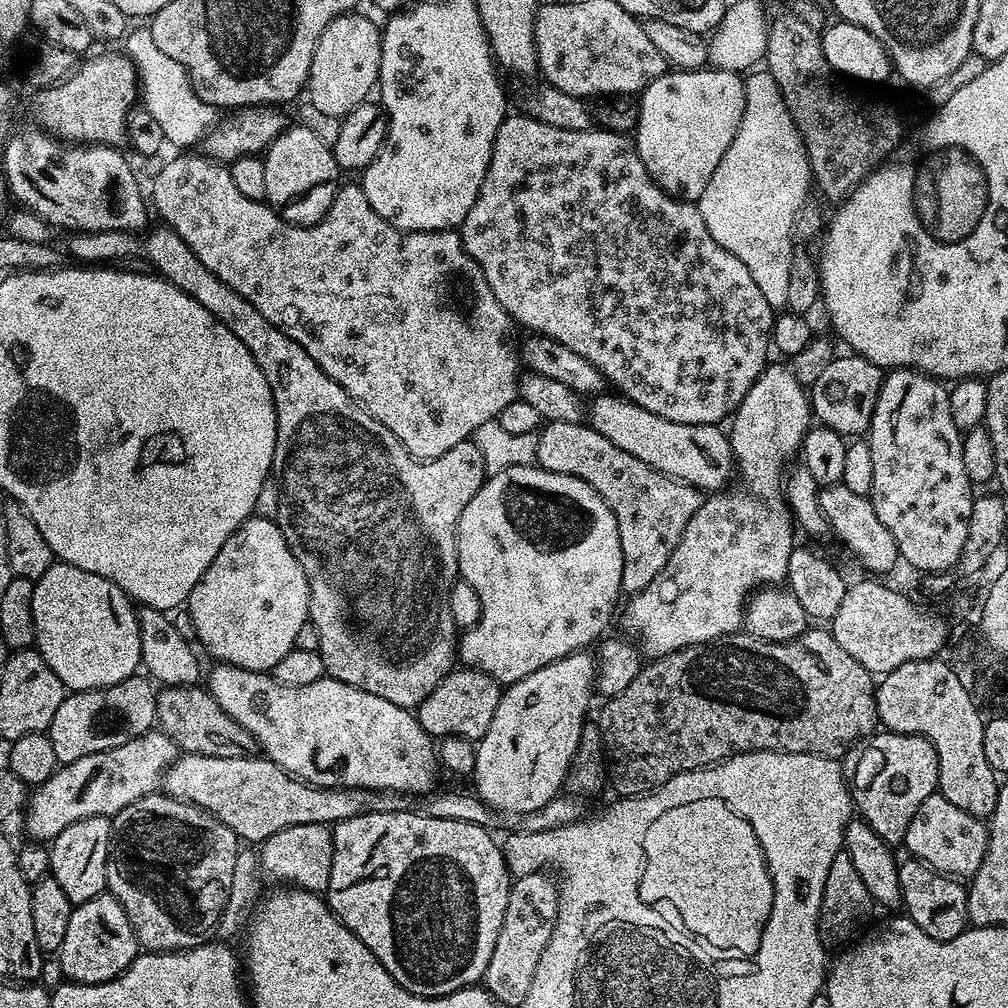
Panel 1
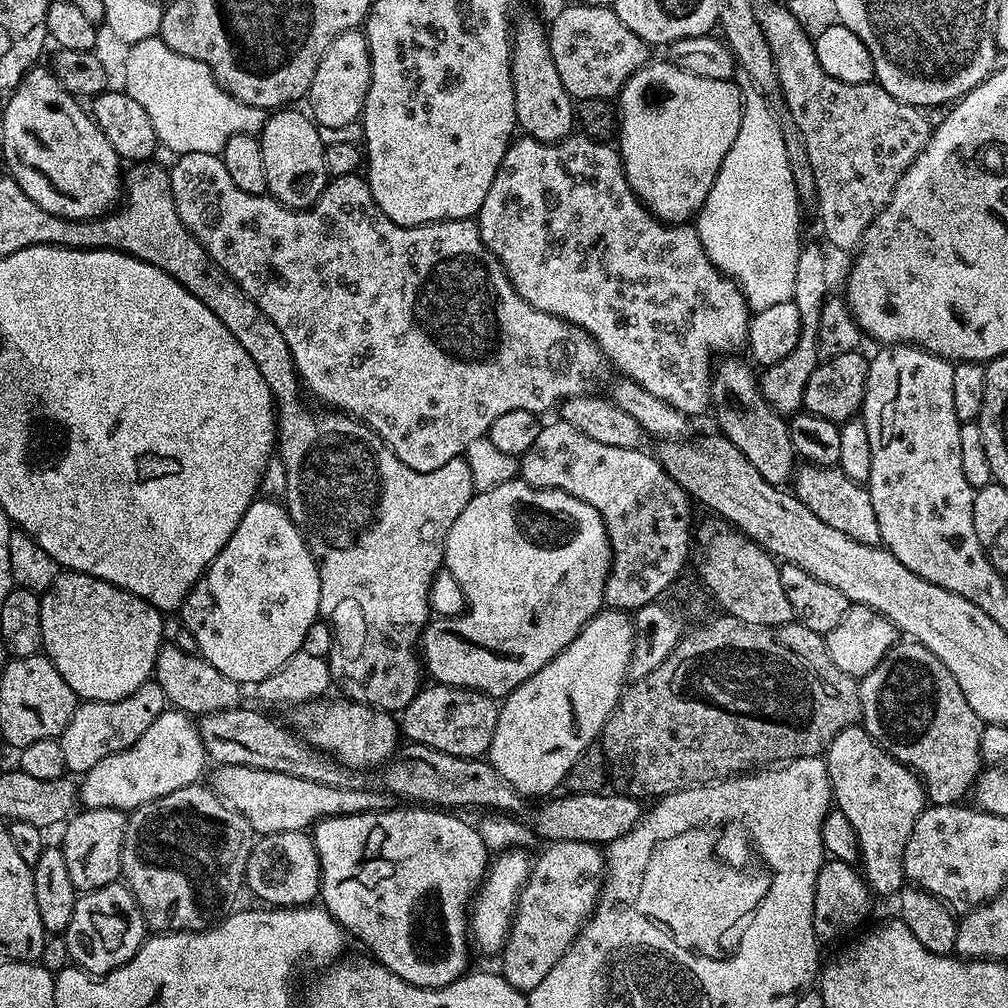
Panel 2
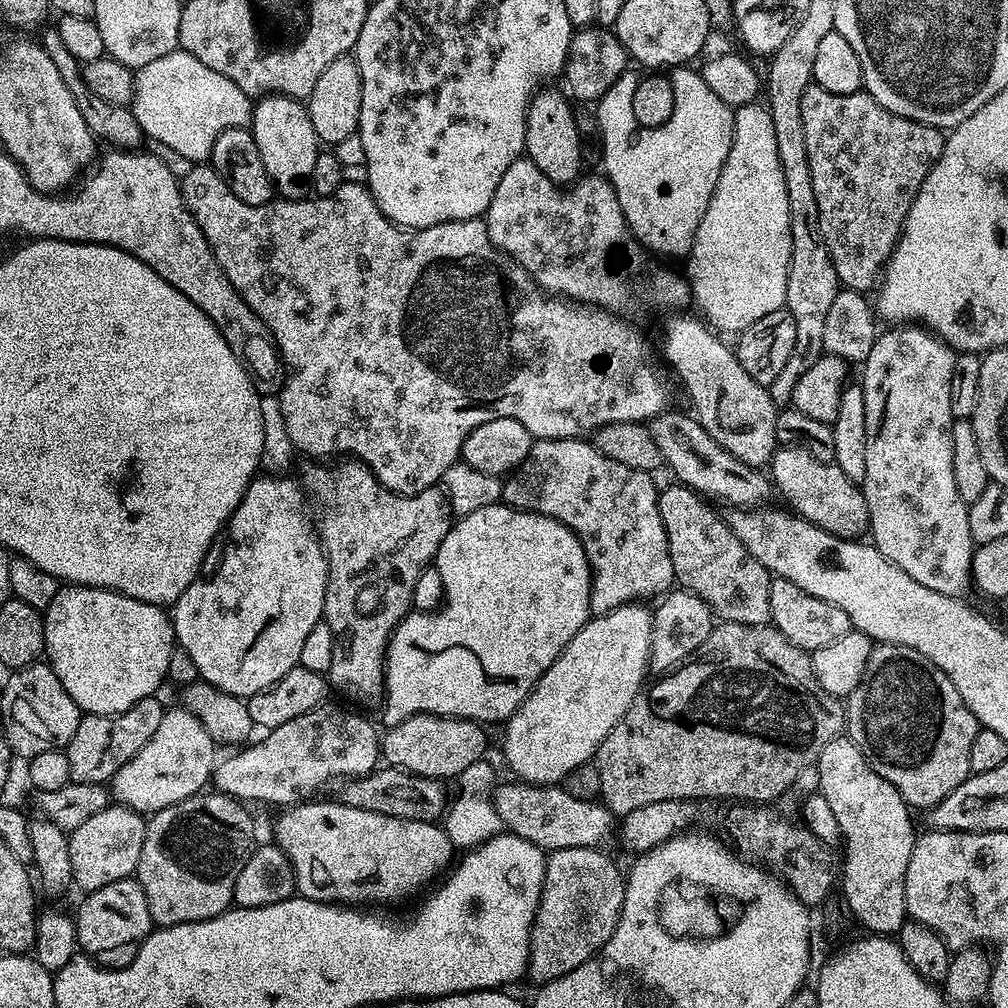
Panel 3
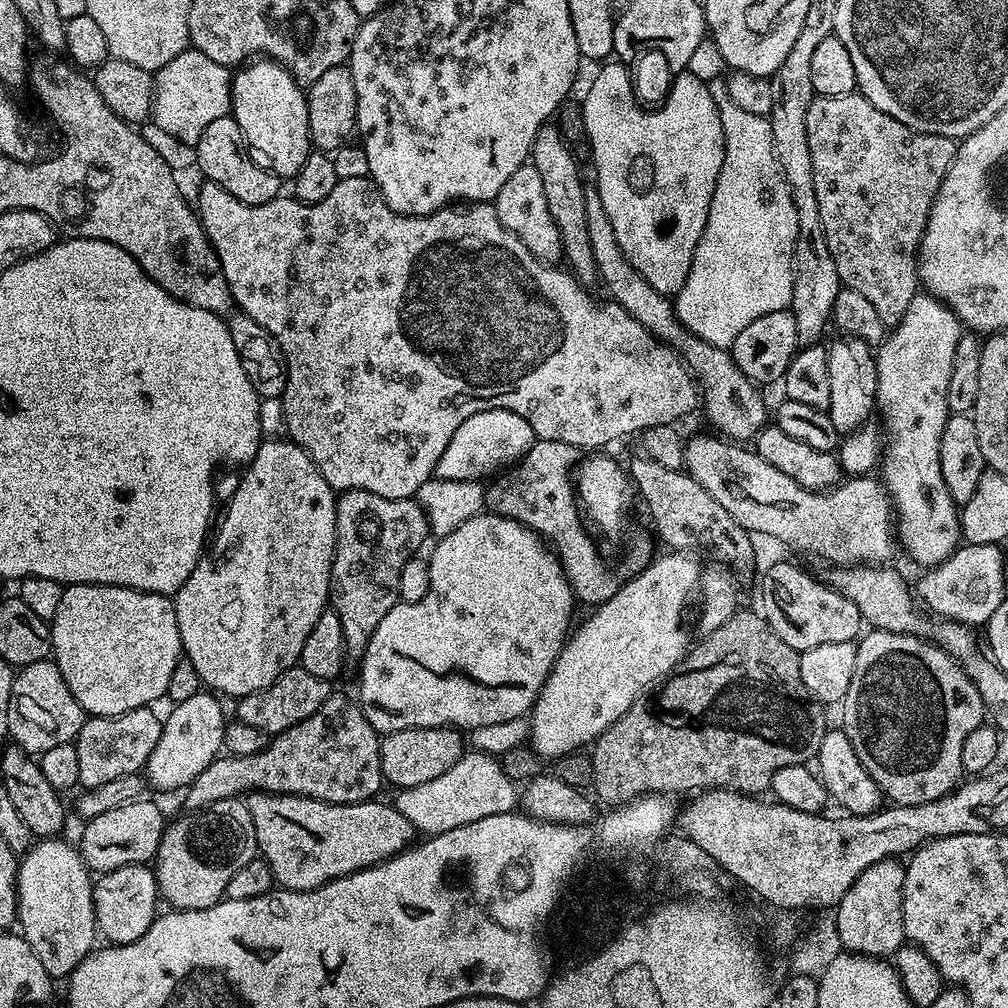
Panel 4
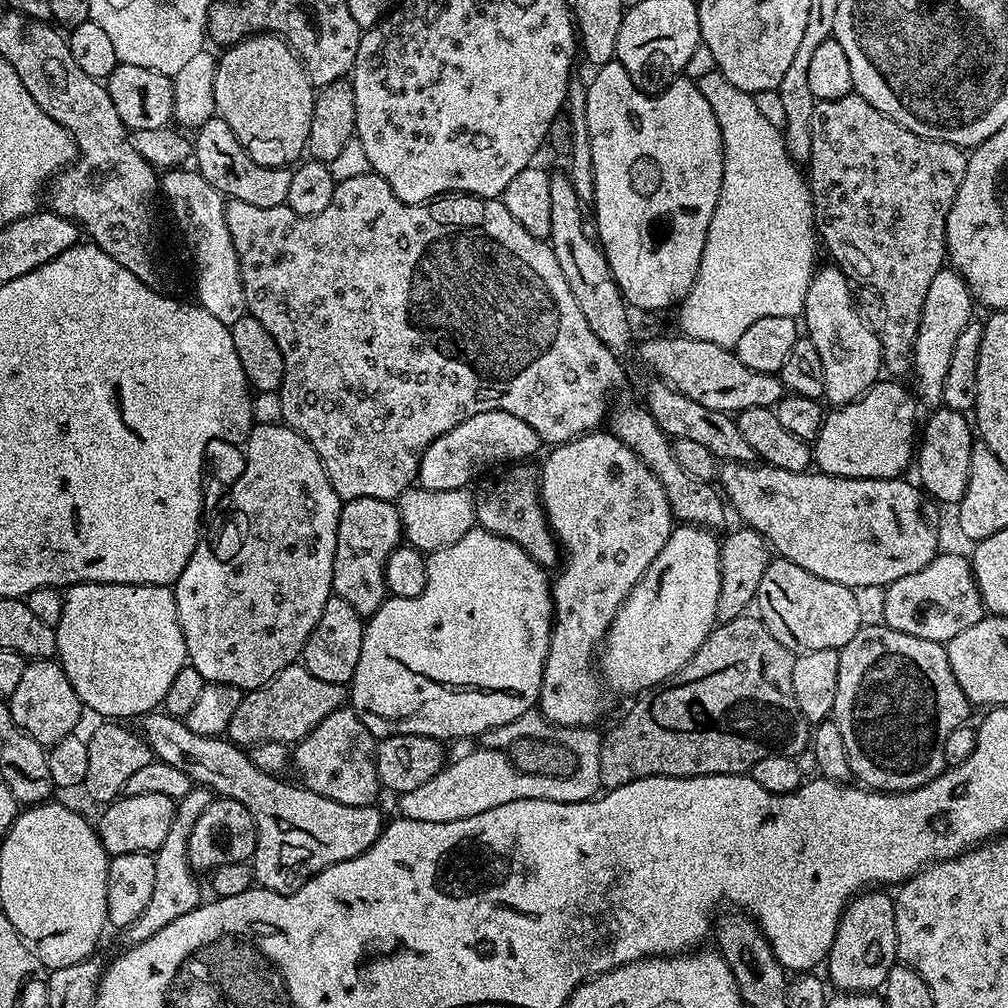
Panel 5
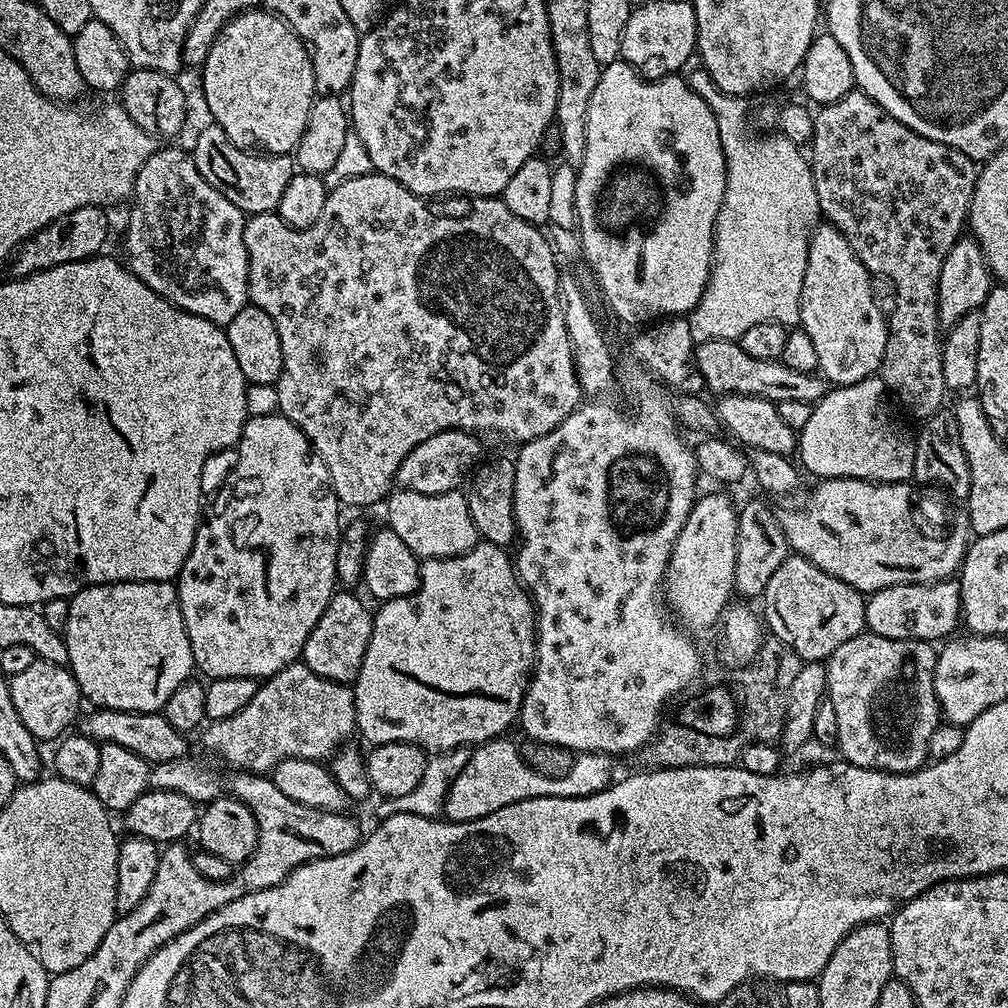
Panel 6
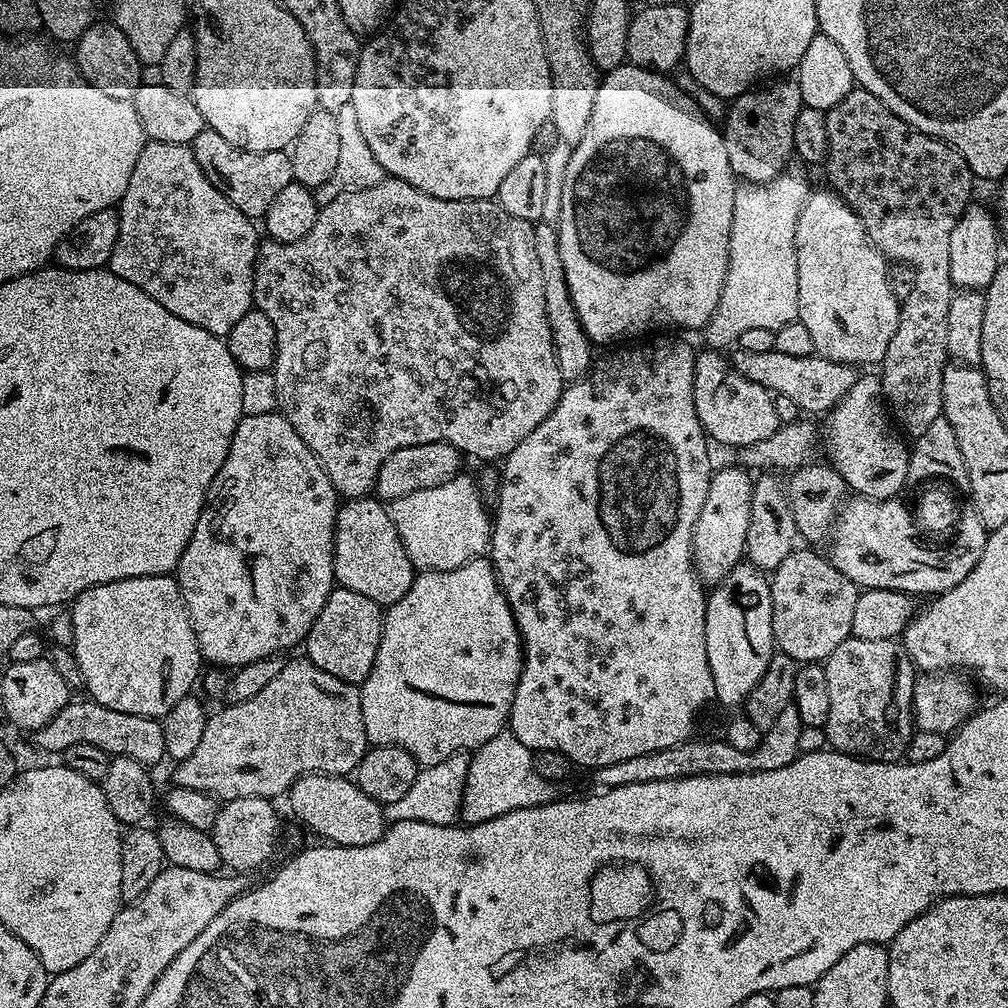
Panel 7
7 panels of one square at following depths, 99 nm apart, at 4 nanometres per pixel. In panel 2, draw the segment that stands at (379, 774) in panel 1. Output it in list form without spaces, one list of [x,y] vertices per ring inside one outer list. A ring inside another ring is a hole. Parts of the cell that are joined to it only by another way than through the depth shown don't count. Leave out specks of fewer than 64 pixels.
[[[317,698],[295,709],[299,735],[313,749],[320,749],[348,768],[361,770],[379,769],[391,760],[398,748],[398,724],[389,713],[379,708],[369,708],[366,704],[357,704],[347,698],[328,699]]]

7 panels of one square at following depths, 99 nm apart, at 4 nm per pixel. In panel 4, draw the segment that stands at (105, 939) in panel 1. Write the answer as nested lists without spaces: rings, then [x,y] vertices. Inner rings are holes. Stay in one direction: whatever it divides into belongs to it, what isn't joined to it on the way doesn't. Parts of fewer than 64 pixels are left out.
[[[131,864],[97,875],[92,885],[92,897],[99,935],[103,939],[105,936],[108,939],[105,941],[112,946],[129,944],[142,938],[158,915],[156,874],[148,864]]]

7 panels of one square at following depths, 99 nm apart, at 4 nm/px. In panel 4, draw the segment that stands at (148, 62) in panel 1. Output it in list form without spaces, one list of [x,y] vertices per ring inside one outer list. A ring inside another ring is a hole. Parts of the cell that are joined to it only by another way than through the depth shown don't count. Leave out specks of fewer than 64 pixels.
[[[193,48],[185,49],[155,73],[153,123],[180,141],[195,145],[211,122],[231,113],[231,77],[228,68],[206,57],[206,54]]]

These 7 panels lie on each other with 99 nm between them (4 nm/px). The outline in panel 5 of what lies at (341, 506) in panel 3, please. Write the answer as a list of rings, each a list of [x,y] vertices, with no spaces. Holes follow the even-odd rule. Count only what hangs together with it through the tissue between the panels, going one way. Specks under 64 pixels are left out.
[[[354,498],[343,501],[338,530],[336,531],[336,549],[334,550],[334,574],[332,575],[332,591],[340,596],[362,617],[372,616],[379,610],[389,595],[384,581],[386,562],[394,549],[401,547],[404,527],[400,521],[400,509],[393,501],[378,498]]]

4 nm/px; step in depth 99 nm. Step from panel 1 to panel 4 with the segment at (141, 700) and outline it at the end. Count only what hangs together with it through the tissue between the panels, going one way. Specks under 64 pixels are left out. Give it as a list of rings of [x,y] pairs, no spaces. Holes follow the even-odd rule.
[[[151,707],[135,708],[117,716],[88,716],[85,719],[82,730],[74,741],[78,750],[81,789],[91,790],[103,786],[114,778],[122,778],[122,774],[140,772],[147,765],[164,729],[161,717],[156,717],[152,711]]]

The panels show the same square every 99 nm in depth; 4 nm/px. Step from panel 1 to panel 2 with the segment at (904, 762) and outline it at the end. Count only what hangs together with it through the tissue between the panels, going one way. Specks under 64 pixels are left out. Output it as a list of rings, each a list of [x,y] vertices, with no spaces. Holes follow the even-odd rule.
[[[862,726],[844,728],[831,742],[828,743],[826,755],[823,757],[824,765],[828,768],[828,777],[832,787],[832,798],[835,807],[854,826],[856,841],[860,844],[859,863],[862,867],[862,876],[873,893],[888,896],[899,893],[905,887],[904,855],[906,842],[910,838],[910,830],[914,830],[914,822],[918,822],[918,814],[926,806],[926,789],[919,776],[898,762],[895,756],[883,746],[871,740],[868,732]]]

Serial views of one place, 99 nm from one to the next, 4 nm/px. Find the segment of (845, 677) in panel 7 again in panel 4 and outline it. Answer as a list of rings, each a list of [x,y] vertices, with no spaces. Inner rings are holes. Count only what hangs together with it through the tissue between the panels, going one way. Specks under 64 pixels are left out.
[[[868,630],[859,637],[856,649],[858,650],[858,660],[854,662],[854,678],[850,678],[850,690],[846,690],[842,701],[842,709],[844,708],[842,731],[846,734],[846,738],[850,738],[850,746],[854,746],[854,754],[858,758],[858,762],[862,762],[862,766],[868,771],[870,778],[874,778],[874,782],[887,799],[888,796],[892,799],[889,801],[893,805],[914,806],[915,804],[934,802],[938,798],[948,795],[961,783],[962,777],[965,775],[962,766],[962,745],[966,742],[966,737],[974,730],[978,730],[980,724],[985,723],[984,699],[972,685],[972,680],[965,675],[964,669],[951,656],[947,656],[938,644],[934,644],[930,640],[919,636],[908,636],[904,632]]]

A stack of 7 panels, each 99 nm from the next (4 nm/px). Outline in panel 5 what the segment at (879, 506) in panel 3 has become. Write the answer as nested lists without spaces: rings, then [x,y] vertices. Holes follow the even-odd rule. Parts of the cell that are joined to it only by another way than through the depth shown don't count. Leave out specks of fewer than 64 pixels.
[[[945,266],[938,274],[934,274],[922,306],[918,338],[912,344],[912,372],[916,376],[914,392],[921,401],[924,399],[931,406],[939,405],[942,401],[942,382],[950,366],[950,354],[954,354],[954,342],[958,342],[958,334],[962,334],[962,330],[966,330],[968,323],[974,319],[972,308],[972,291],[955,268]]]

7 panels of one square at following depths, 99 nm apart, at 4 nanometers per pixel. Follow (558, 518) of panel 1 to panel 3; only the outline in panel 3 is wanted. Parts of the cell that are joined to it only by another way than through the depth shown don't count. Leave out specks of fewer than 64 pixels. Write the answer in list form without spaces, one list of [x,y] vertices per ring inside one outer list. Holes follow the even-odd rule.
[[[497,502],[482,506],[480,510],[474,510],[470,514],[459,517],[453,523],[446,538],[442,538],[442,546],[438,546],[434,567],[438,570],[438,574],[442,574],[442,586],[444,587],[442,606],[431,610],[409,611],[388,640],[388,652],[384,656],[384,695],[382,697],[385,725],[397,724],[419,712],[461,716],[466,720],[483,722],[488,726],[491,726],[495,720],[507,722],[520,709],[522,701],[531,694],[532,688],[540,681],[545,670],[560,657],[564,647],[574,638],[574,634],[578,634],[578,630],[582,630],[582,626],[590,619],[592,566],[588,563],[584,544],[568,525],[556,520],[553,516],[529,510],[524,506]]]

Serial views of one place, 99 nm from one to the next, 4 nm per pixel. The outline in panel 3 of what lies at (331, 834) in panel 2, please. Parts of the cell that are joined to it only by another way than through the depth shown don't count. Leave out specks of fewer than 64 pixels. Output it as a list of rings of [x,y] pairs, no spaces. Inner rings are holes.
[[[341,802],[300,804],[297,808],[286,809],[276,820],[274,840],[291,858],[292,869],[296,872],[296,892],[305,900],[325,902],[400,900],[403,896],[414,895],[416,888],[430,883],[432,879],[435,881],[454,860],[452,838],[439,823],[432,820],[387,816]]]

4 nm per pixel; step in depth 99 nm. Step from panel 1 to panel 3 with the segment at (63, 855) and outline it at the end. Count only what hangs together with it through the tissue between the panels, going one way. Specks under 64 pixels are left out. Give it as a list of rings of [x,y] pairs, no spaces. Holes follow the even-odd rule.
[[[116,802],[98,810],[92,818],[86,818],[68,837],[72,883],[85,893],[110,886],[110,882],[127,880],[135,873],[138,858],[142,854],[145,817],[132,808]]]

